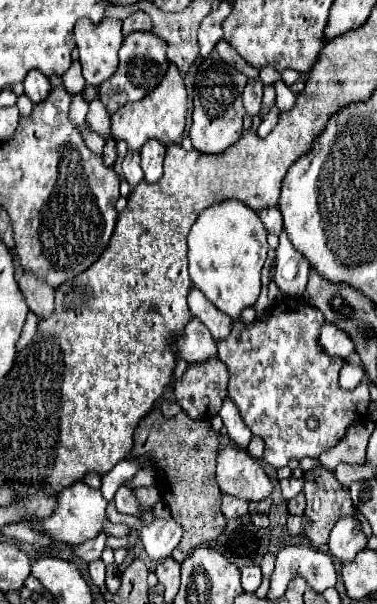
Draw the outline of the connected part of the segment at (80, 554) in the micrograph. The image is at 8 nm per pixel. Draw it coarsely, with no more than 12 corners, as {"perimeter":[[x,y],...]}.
{"perimeter":[[106,533],[96,539],[72,547],[80,561],[98,561]]}

